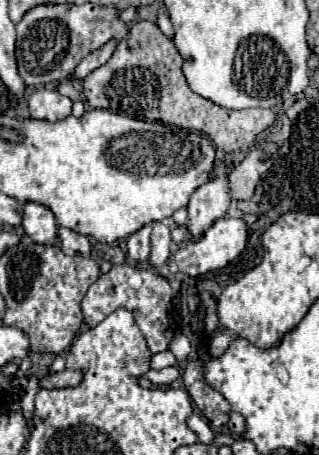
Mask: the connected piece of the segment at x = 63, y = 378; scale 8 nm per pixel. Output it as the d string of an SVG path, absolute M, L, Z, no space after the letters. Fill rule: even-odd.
M64 370L64 372L56 372L42 378L40 386L42 388L74 388L82 382L82 378L84 378L82 370Z

